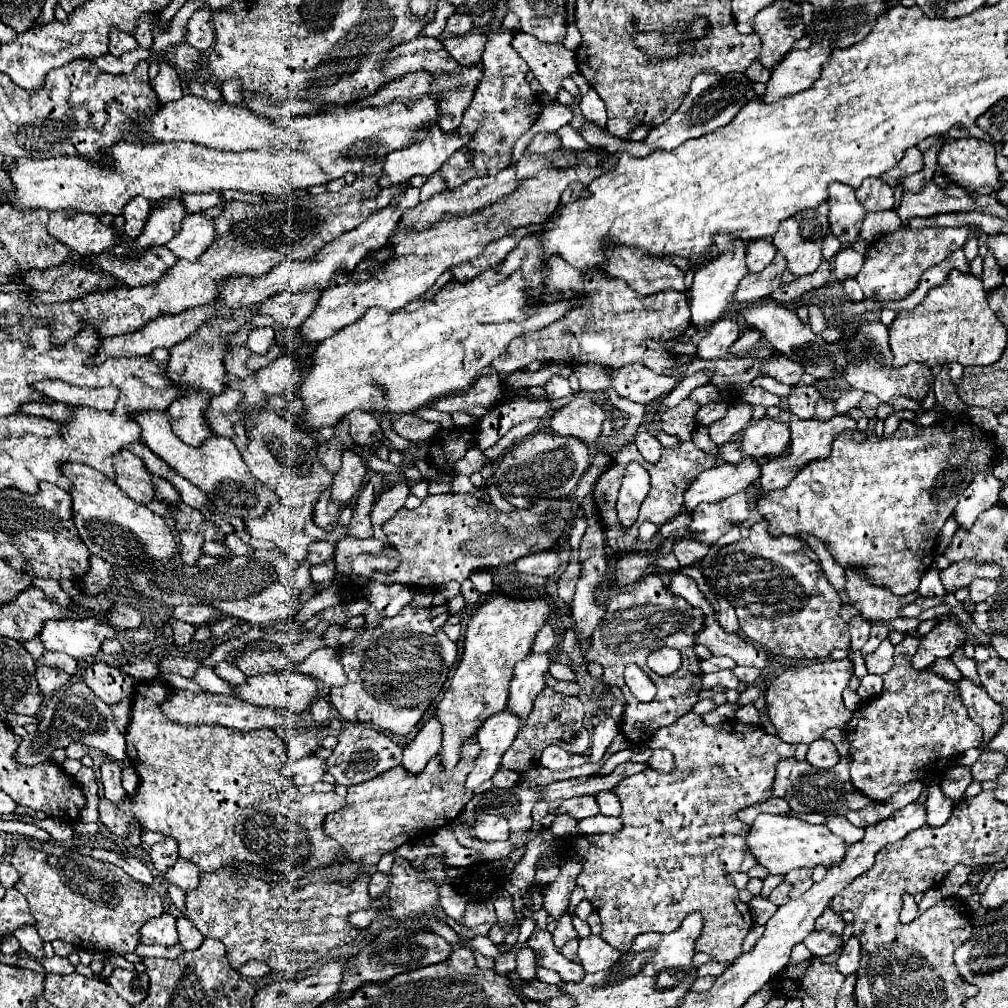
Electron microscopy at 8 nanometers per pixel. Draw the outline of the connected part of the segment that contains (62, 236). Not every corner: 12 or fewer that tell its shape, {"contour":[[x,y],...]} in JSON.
{"contour":[[51,215],[47,229],[79,255],[107,251],[115,229],[95,215]]}

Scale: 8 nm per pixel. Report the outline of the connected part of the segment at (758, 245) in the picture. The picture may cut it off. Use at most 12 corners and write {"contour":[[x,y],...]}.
{"contour":[[771,241],[747,245],[749,271],[761,271],[775,255]]}

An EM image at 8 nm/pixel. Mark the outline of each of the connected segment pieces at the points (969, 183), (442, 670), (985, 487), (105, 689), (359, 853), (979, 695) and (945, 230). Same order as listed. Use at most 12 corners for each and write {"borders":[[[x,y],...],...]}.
{"borders":[[[947,139],[939,167],[967,191],[1003,187],[995,147]],[[429,609],[341,649],[343,721],[407,735],[439,697],[457,645]],[[975,471],[955,507],[957,523],[971,527],[999,501],[1001,481]],[[107,663],[85,669],[87,687],[107,705],[131,699],[133,679]],[[479,743],[443,773],[399,765],[349,787],[325,835],[379,863],[455,821]],[[965,677],[959,697],[983,729],[983,743],[1003,725],[1001,705]],[[899,227],[855,279],[867,299],[903,299],[927,267],[965,245],[965,227]]]}

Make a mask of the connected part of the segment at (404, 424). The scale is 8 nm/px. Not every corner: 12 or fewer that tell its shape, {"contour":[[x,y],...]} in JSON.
{"contour":[[401,415],[395,433],[409,441],[425,441],[439,433],[439,423],[417,415]]}

